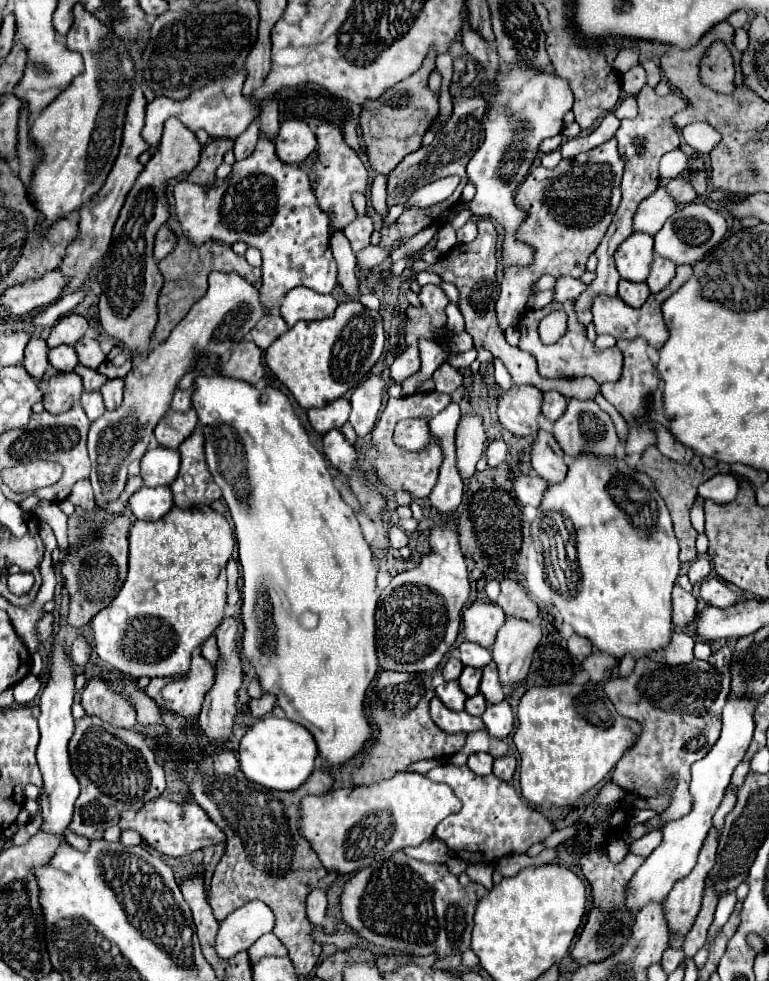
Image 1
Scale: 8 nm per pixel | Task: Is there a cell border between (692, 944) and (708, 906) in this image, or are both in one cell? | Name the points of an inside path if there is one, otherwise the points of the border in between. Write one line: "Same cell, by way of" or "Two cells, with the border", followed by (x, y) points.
Same cell, by way of (700, 939)

